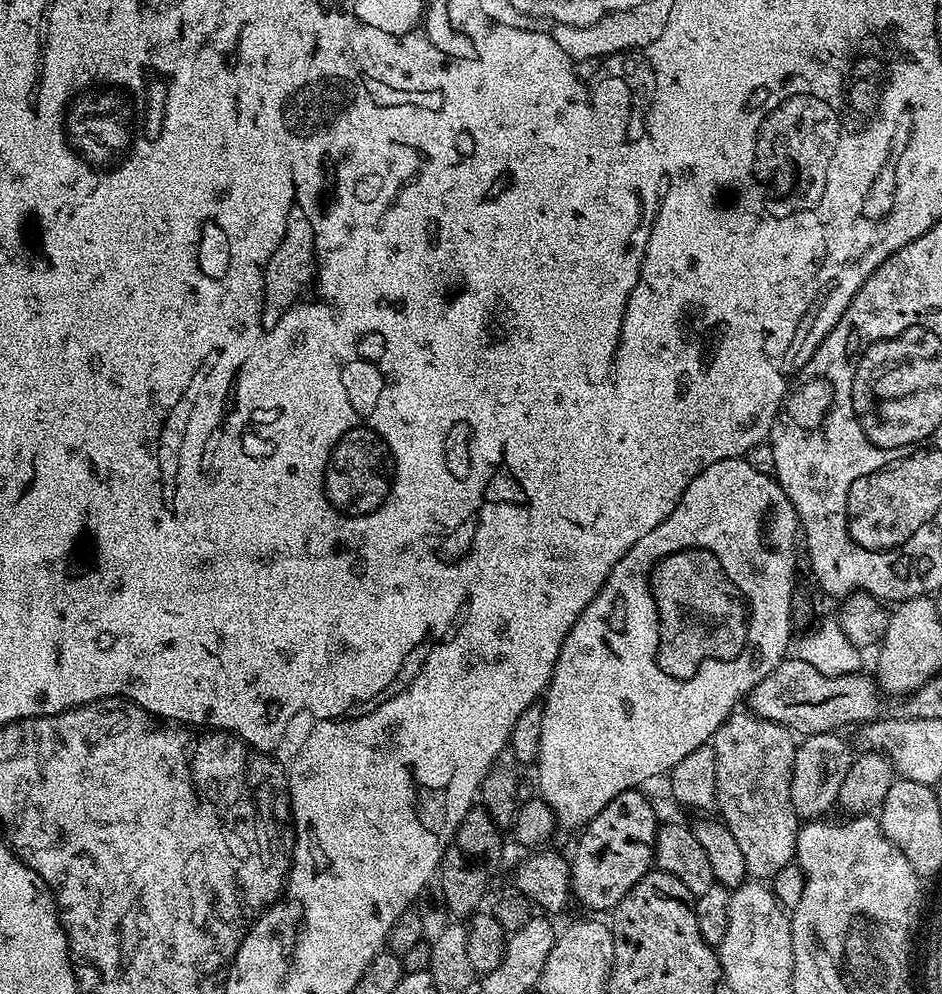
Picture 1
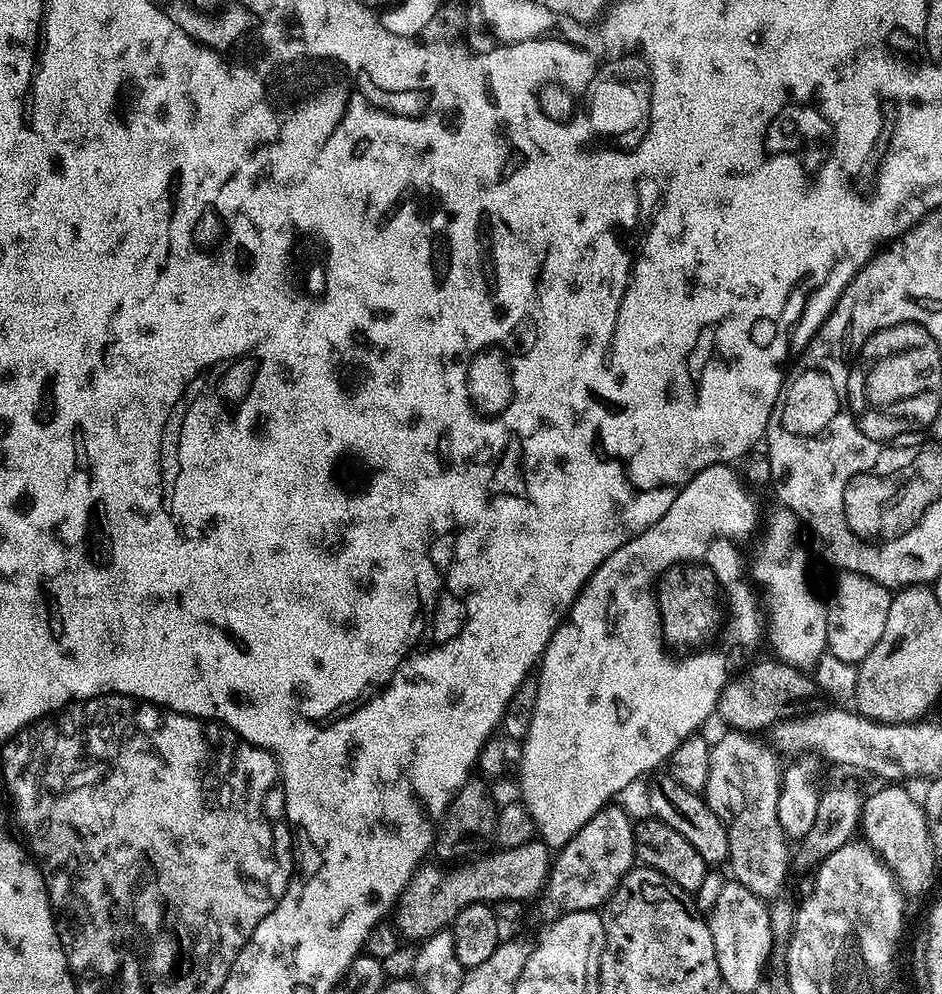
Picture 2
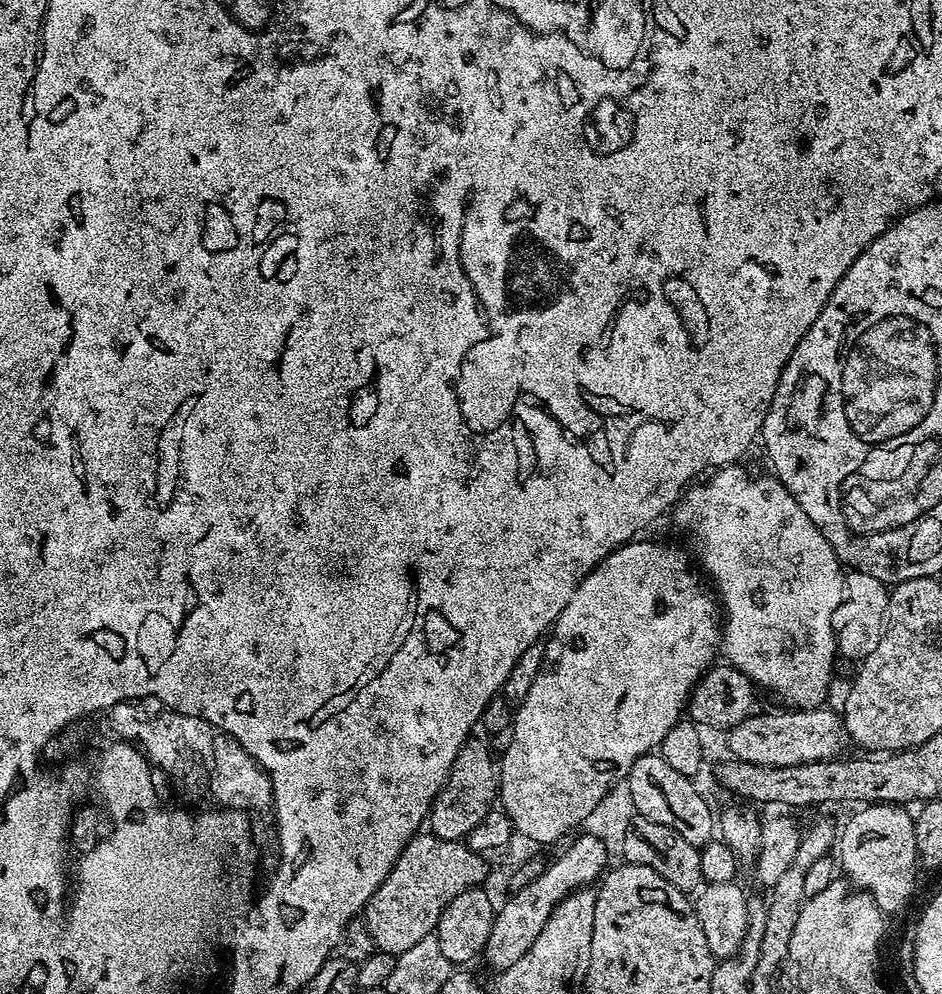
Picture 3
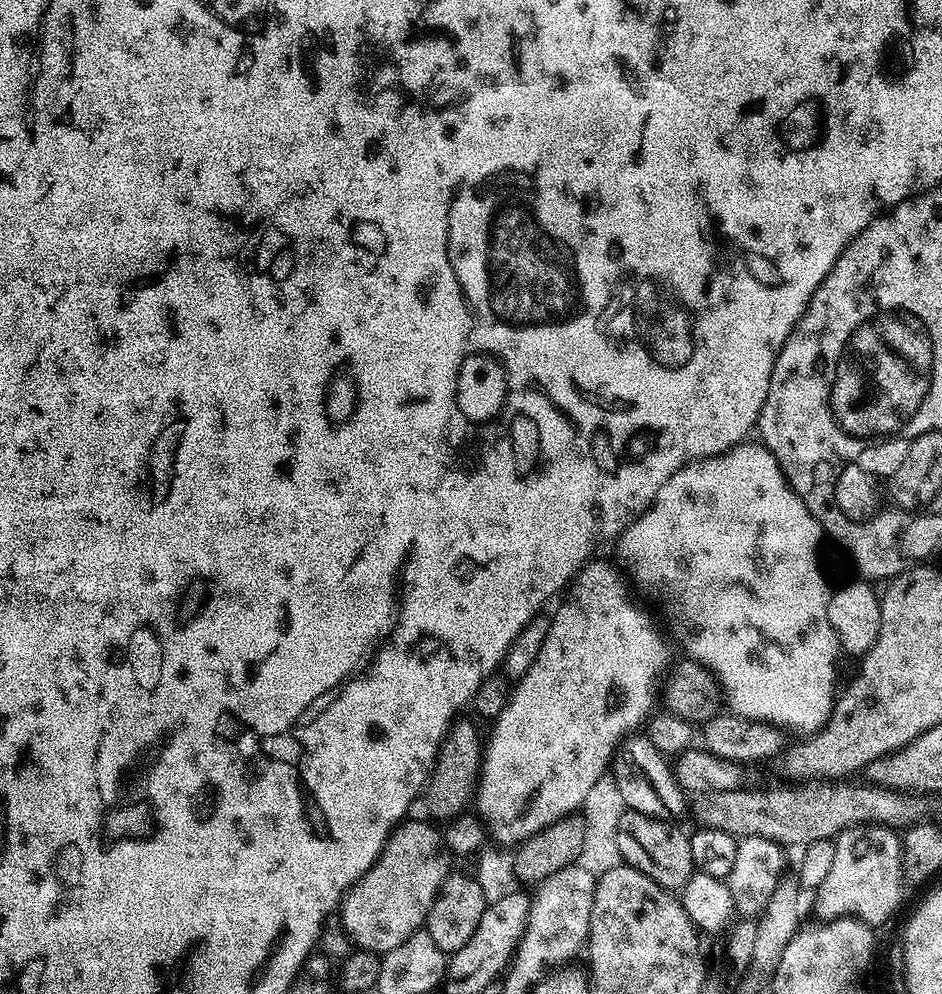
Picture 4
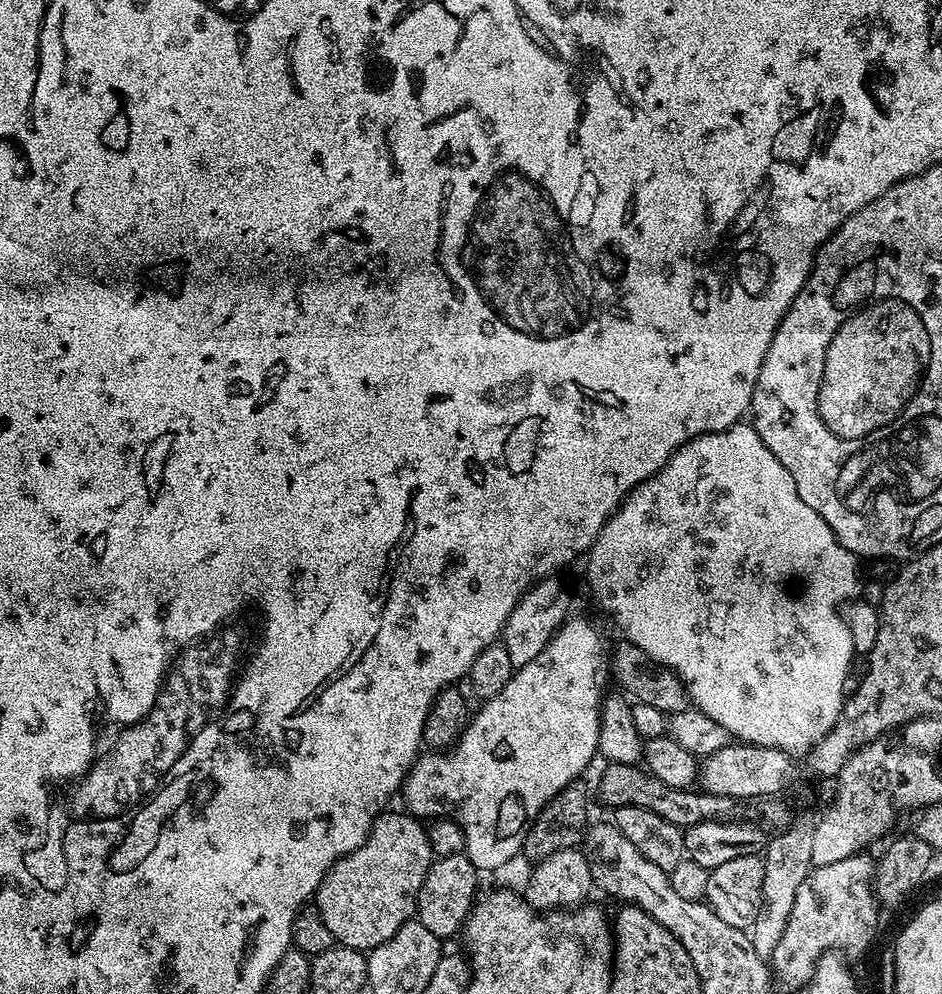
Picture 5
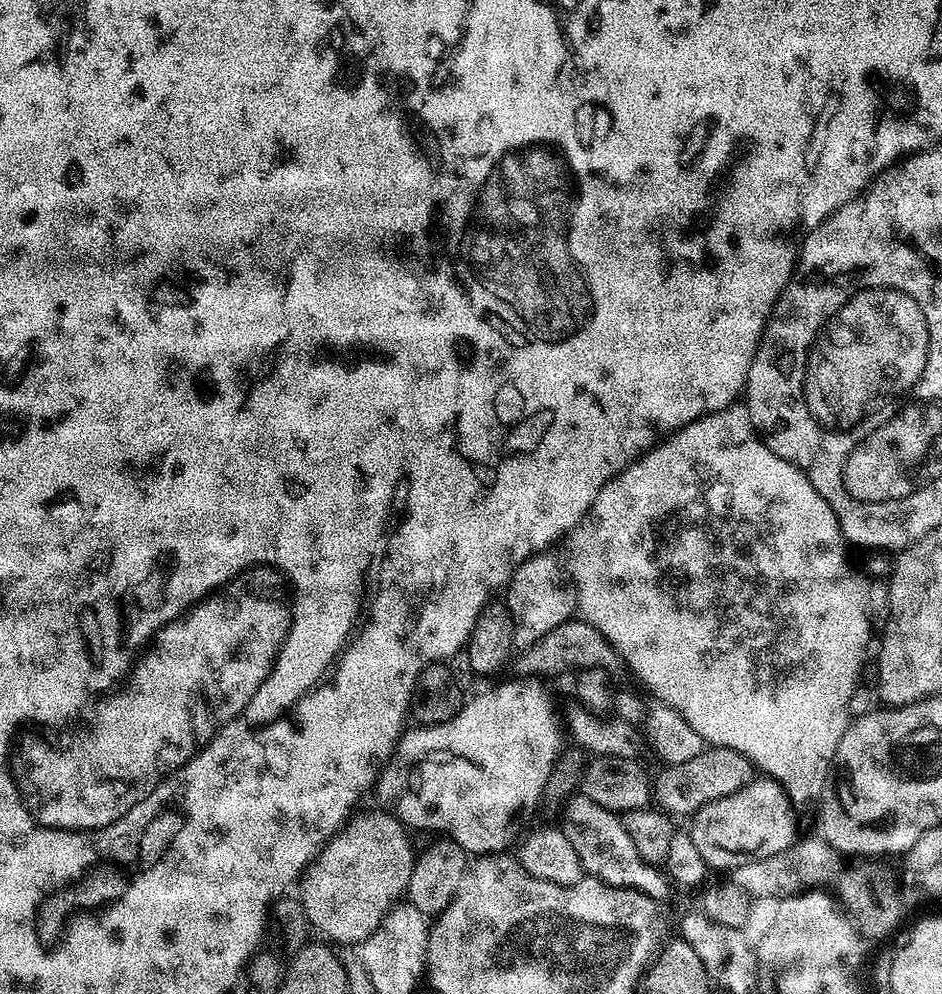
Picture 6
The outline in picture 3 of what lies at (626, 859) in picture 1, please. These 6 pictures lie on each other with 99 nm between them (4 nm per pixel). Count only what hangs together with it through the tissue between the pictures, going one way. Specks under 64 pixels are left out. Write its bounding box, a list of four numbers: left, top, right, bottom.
[482,835,610,974]

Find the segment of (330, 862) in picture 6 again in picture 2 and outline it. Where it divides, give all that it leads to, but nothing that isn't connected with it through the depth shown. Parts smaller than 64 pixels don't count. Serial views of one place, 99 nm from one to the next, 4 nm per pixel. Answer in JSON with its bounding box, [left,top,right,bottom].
[394,838,550,942]

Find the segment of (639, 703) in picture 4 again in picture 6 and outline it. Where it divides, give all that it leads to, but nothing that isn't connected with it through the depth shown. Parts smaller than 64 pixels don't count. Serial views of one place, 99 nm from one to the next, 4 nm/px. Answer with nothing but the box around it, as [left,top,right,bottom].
[378,678,562,858]

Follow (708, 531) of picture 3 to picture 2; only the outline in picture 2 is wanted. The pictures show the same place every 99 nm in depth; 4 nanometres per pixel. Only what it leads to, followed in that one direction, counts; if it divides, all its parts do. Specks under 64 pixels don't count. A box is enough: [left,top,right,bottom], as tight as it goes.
[750,506,828,670]

